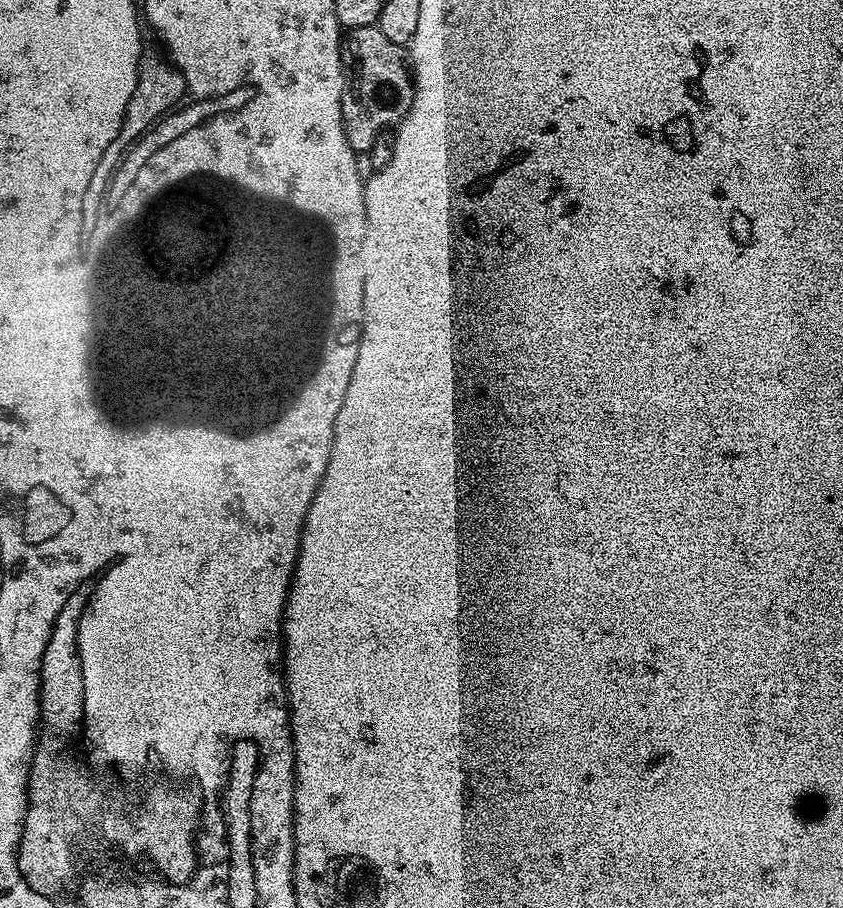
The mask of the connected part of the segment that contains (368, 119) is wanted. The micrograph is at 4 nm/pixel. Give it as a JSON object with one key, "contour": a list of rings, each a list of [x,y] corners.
{"contour":[[[375,24],[347,29],[342,40],[340,61],[344,71],[342,122],[346,142],[353,152],[366,154],[378,134],[395,129],[412,105],[410,60],[403,44],[390,42]]]}

